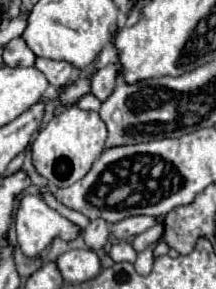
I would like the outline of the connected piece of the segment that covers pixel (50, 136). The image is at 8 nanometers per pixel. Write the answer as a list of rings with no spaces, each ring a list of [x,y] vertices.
[[[76,105],[68,107],[56,115],[32,141],[32,159],[42,177],[54,187],[70,187],[80,181],[92,167],[92,163],[102,155],[106,147],[106,125],[94,111],[82,111]]]

